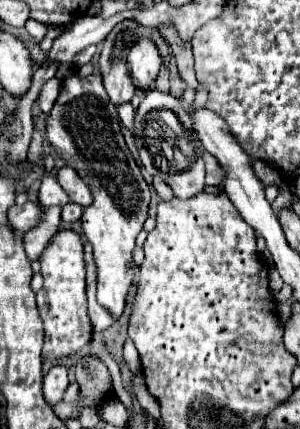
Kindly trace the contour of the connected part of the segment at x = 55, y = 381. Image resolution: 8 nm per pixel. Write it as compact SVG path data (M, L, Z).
M54 366L50 372L44 376L44 398L50 406L56 406L62 402L64 392L68 388L68 372L66 366Z

